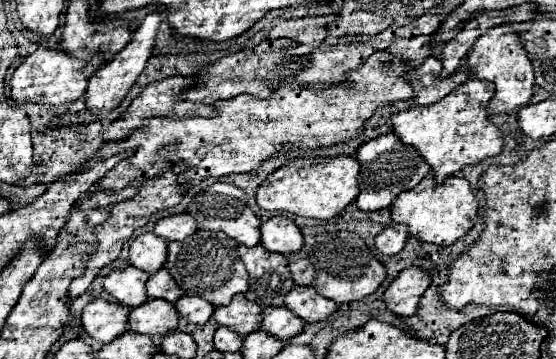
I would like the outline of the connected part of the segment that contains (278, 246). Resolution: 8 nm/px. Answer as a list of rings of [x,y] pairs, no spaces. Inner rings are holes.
[[[272,217],[262,223],[262,245],[268,251],[290,255],[302,249],[304,237],[300,229],[286,217]]]

